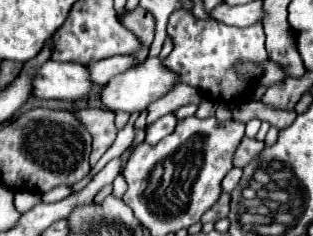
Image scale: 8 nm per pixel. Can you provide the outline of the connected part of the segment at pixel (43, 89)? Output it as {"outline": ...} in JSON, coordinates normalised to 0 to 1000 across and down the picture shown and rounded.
{"outline":[[[150,258],[105,343],[105,403],[131,419],[252,428],[284,411],[297,369],[304,352],[278,275]]]}

